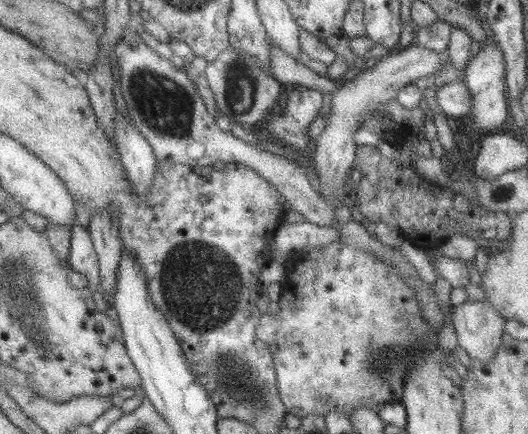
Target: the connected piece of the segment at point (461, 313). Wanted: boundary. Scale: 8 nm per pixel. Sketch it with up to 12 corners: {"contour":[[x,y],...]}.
{"contour":[[487,302],[454,307],[459,346],[488,364],[506,318]]}

